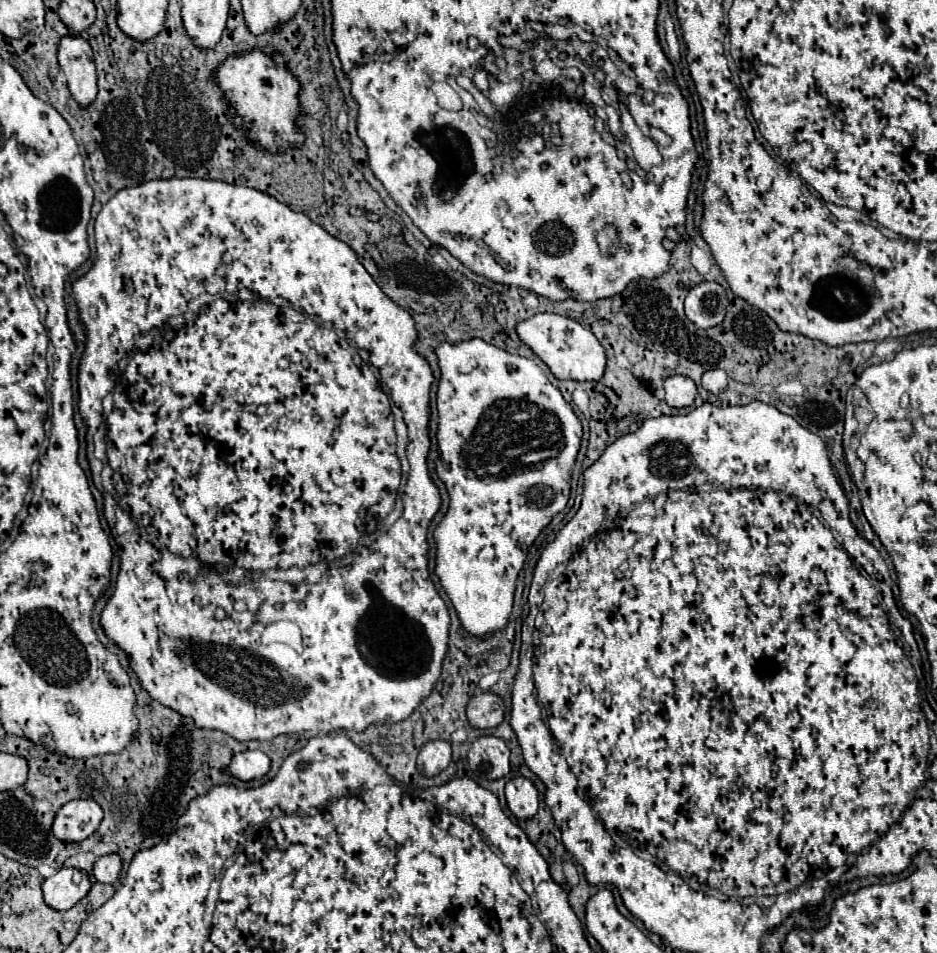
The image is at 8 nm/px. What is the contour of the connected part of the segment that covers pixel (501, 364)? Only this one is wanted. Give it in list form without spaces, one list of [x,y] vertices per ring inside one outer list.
[[[482,339],[458,345],[442,343],[436,355],[442,371],[438,389],[440,459],[436,461],[436,473],[450,493],[450,509],[434,531],[438,547],[436,575],[452,599],[462,627],[474,637],[484,637],[496,629],[504,629],[508,623],[516,579],[528,547],[568,503],[570,475],[582,441],[582,425],[558,387],[548,381],[532,359],[506,353]]]

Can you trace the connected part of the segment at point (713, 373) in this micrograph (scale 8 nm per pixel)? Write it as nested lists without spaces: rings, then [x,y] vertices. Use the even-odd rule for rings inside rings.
[[[710,369],[702,375],[702,387],[710,393],[720,393],[722,389],[726,389],[728,385],[728,377],[722,369]]]

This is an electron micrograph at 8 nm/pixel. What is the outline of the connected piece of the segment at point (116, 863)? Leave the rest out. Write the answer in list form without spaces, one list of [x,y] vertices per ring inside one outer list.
[[[110,853],[100,857],[94,863],[94,877],[100,883],[116,883],[120,877],[120,869],[122,869],[122,859],[118,853]]]

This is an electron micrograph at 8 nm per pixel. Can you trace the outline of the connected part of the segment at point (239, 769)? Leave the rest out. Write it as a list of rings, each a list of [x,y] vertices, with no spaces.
[[[244,751],[244,753],[236,753],[232,757],[232,763],[228,765],[228,773],[232,773],[234,777],[242,779],[242,781],[250,781],[256,777],[266,775],[270,769],[270,759],[266,753],[262,751]]]

